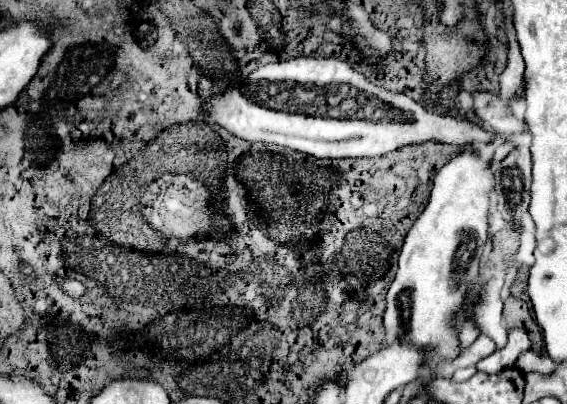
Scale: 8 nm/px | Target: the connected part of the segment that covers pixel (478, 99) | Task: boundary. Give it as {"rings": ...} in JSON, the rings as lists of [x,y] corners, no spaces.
{"rings":[[[473,91],[473,111],[483,121],[483,129],[493,129],[497,133],[497,139],[491,144],[479,147],[479,155],[483,161],[489,161],[497,146],[512,134],[520,134],[525,131],[525,123],[517,121],[515,115],[509,111],[507,103],[501,101],[493,93],[485,91]]]}

